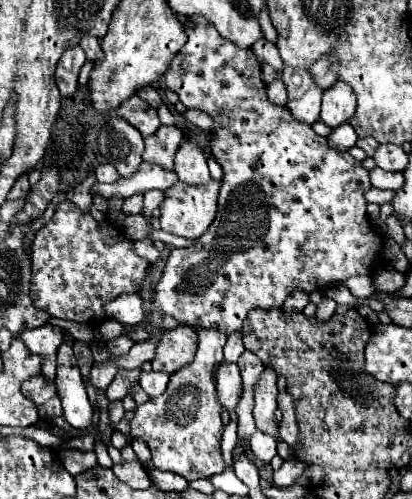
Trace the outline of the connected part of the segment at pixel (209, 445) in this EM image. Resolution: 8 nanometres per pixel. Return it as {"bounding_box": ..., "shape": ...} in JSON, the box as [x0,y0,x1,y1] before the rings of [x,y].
{"bounding_box":[131,326,227,482],"shape":[[[195,326],[195,332],[199,336],[195,360],[171,376],[169,386],[161,396],[137,406],[135,418],[131,420],[131,436],[143,438],[149,444],[153,464],[159,470],[181,474],[189,482],[197,478],[211,478],[225,470],[221,456],[223,422],[215,390],[215,370],[223,360],[227,336],[219,330],[207,330],[201,326]]]}

